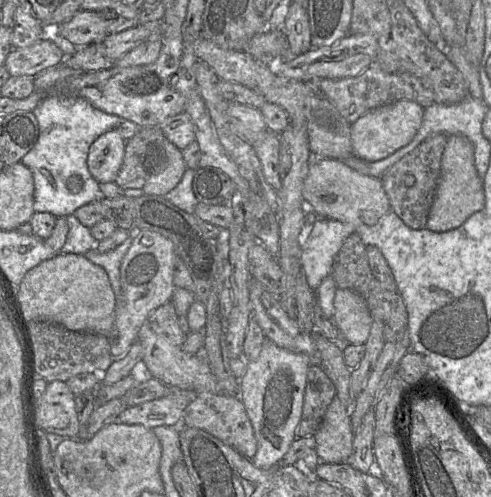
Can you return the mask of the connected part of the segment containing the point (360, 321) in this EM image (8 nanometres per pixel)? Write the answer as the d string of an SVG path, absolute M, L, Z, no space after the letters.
M337 288L332 321L349 344L360 345L369 337L373 318L361 295Z

